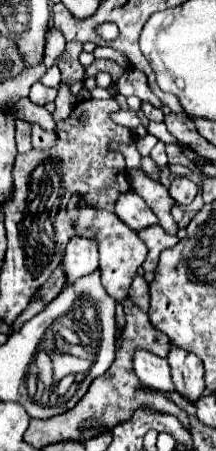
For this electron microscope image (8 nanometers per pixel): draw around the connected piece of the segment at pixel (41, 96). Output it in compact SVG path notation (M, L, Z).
M40 81L38 83L34 83L32 87L30 87L30 101L32 103L36 103L36 105L46 105L48 101L54 101L56 99L56 95L58 95L58 89L56 87L46 87L46 85L42 85Z

